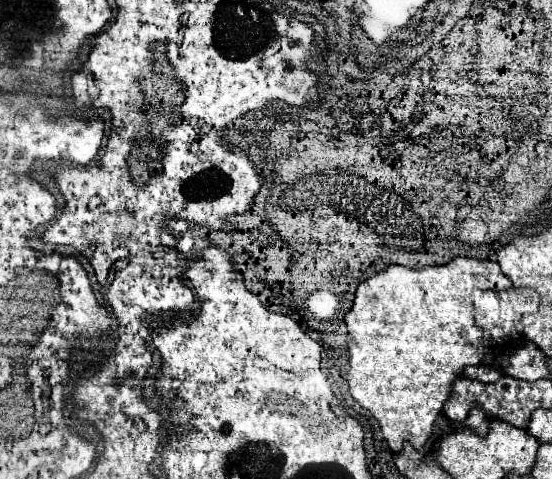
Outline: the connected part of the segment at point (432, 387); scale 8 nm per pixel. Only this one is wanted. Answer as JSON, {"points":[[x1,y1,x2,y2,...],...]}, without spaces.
{"points":[[455,258,445,266,433,266,423,270,407,270,405,266,389,266,383,272,367,278,355,292,355,304,345,314,349,332,349,392,369,410,381,424,383,436,393,452,401,452,403,442,411,442,421,448,433,430,433,420,441,412,443,404,451,396,453,384,463,378,467,366,485,364,487,352,497,354,499,344,487,338,473,322,471,294,477,288,507,290,513,282,501,274,499,264,493,260]]}

